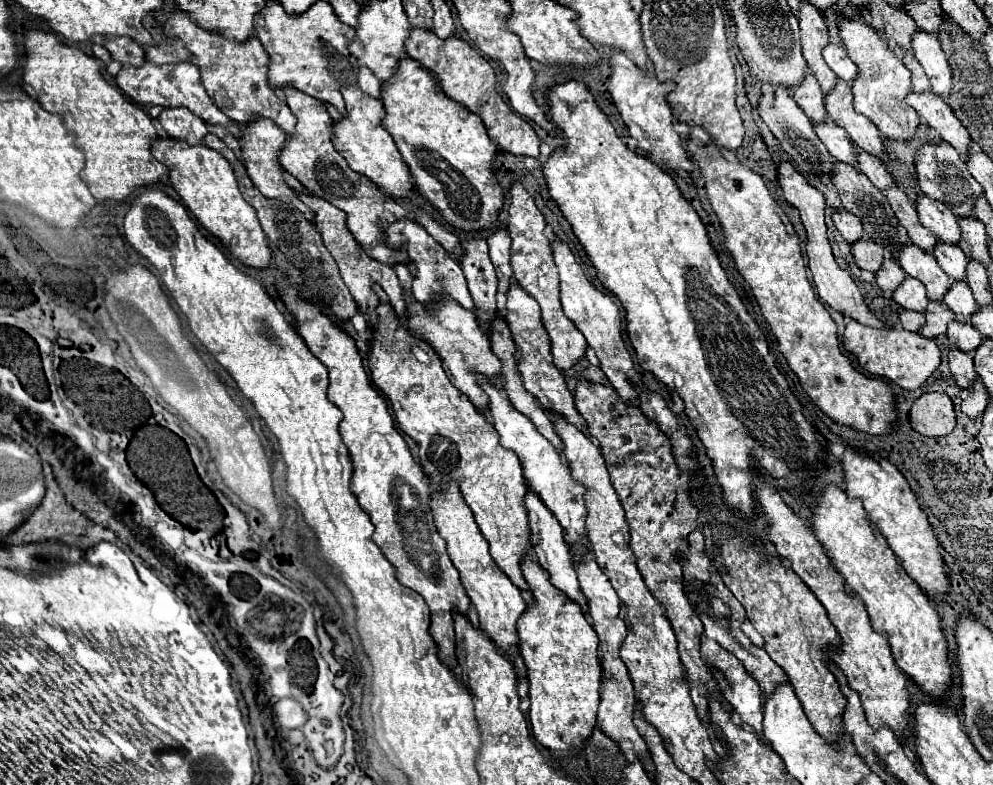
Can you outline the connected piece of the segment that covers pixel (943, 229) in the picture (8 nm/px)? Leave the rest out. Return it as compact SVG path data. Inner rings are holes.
M921 195L915 203L917 213L919 213L919 221L931 229L931 233L937 235L939 241L957 245L959 237L961 237L961 229L959 229L959 219L951 213L951 209L947 209L945 205L941 205L939 201L933 201L925 195Z

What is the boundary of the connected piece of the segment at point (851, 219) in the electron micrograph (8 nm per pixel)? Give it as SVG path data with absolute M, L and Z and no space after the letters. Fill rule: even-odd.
M835 211L835 215L833 215L833 223L835 223L835 227L839 229L839 233L843 235L843 239L847 241L847 243L855 243L855 241L859 241L861 237L863 237L863 233L865 233L865 229L863 229L863 223L859 221L859 217L855 217L853 213L849 213L849 211Z

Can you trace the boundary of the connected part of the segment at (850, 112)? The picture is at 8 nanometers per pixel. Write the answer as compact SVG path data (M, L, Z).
M837 81L833 91L825 97L825 109L829 119L833 119L839 127L847 131L847 135L867 153L873 157L885 159L885 139L881 137L881 131L877 125L867 119L865 115L857 113L853 107L853 93L851 85L847 81Z

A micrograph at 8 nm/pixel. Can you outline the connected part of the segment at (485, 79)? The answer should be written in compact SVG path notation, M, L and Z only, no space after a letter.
M411 27L409 37L407 37L407 55L415 61L419 61L427 71L431 71L441 89L473 113L481 115L489 137L503 149L515 155L529 155L529 157L539 157L539 139L535 135L535 129L531 127L529 121L519 117L499 95L495 87L495 71L489 65L489 61L479 55L469 43L463 39L451 35L447 39L437 37L433 31L423 29L423 27Z

